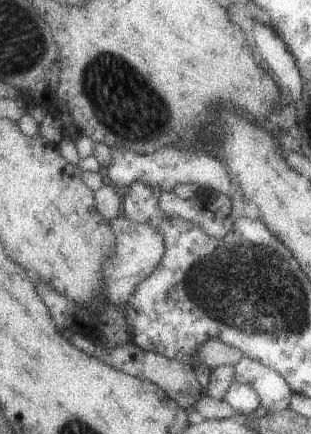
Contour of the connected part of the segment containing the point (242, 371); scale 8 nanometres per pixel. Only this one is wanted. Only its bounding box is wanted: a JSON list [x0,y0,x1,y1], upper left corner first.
[233,356,292,412]

